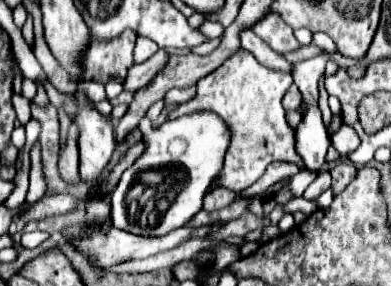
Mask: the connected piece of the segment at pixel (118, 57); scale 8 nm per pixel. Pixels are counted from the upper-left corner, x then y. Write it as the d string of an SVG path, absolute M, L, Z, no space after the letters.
M124 30L112 40L98 42L90 36L90 44L82 56L82 80L96 80L108 84L110 80L124 82L128 68L132 66L132 50L136 44L136 32Z

